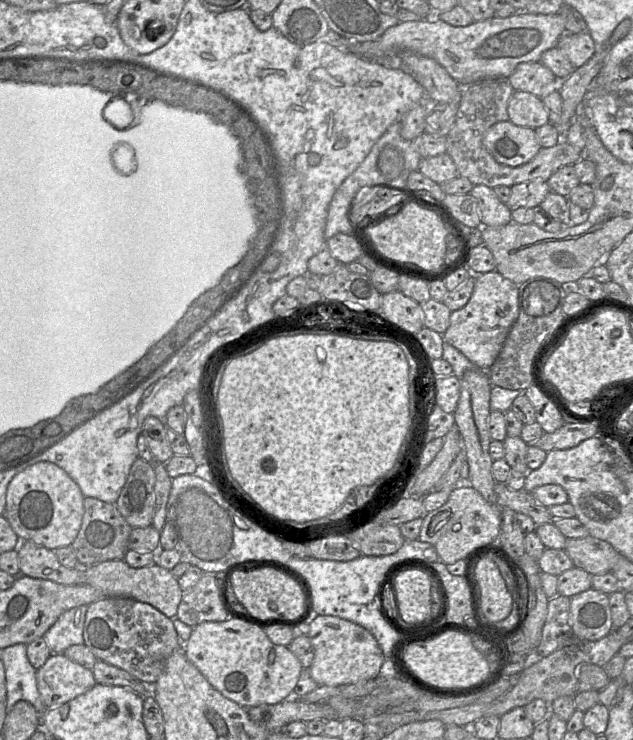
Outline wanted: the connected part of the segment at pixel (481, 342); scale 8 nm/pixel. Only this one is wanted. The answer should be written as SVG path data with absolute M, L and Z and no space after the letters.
M496 270L475 276L472 295L465 306L451 312L450 324L443 334L445 342L456 348L482 370L489 370L518 317L518 285Z

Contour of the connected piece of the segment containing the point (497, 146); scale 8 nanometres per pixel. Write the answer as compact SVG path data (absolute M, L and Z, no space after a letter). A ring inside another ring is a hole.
M500 121L484 134L482 143L500 163L517 167L529 162L541 149L535 129Z

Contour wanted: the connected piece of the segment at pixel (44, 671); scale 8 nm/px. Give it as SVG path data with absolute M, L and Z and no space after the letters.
M52 653L37 670L37 686L47 709L63 705L96 685L92 670L71 661L63 653Z

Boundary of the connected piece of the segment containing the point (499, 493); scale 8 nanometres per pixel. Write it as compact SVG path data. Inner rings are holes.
M495 482L495 494L500 508L508 507L516 513L525 514L532 518L536 525L553 522L548 508L536 501L533 495L524 489L514 491L506 483Z

